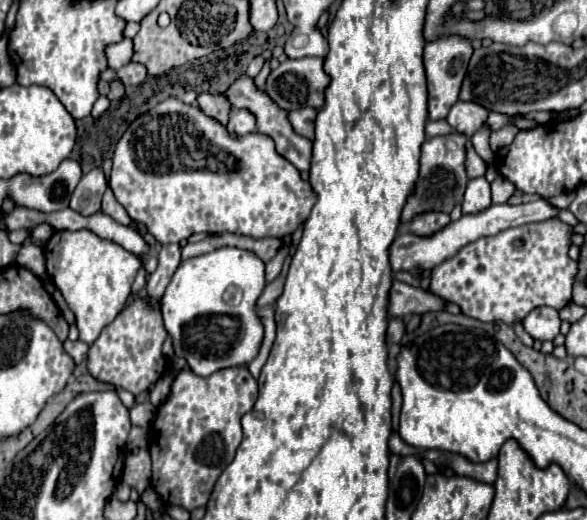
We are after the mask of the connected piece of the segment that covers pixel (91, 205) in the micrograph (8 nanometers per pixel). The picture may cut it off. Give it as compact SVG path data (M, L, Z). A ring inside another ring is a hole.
M92 169L88 175L84 175L80 179L80 183L76 185L72 197L70 197L70 209L88 217L94 215L96 211L100 211L100 203L102 203L102 195L106 191L106 179L102 169Z

